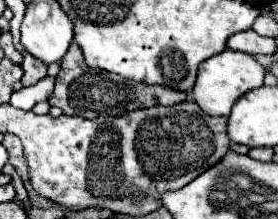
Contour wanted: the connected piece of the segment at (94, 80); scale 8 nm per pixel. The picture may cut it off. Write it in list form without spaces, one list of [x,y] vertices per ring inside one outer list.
[[[76,43],[70,45],[68,53],[62,57],[60,73],[56,77],[54,93],[50,95],[48,103],[54,107],[60,107],[66,115],[78,115],[84,119],[94,119],[100,115],[122,115],[134,109],[142,107],[154,107],[154,105],[176,105],[186,101],[184,91],[176,91],[164,85],[148,85],[148,83],[136,83],[130,79],[124,79],[116,73],[108,73],[104,69],[88,67],[84,63],[84,55]]]

